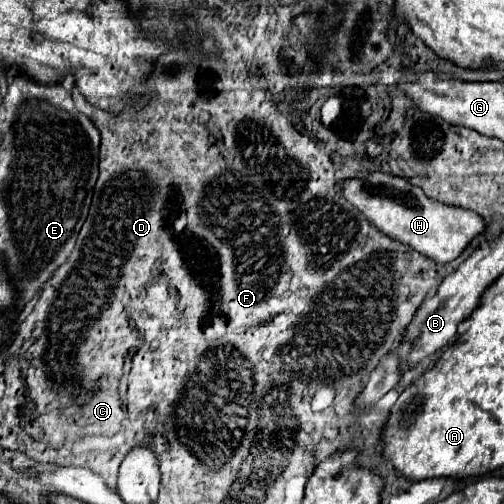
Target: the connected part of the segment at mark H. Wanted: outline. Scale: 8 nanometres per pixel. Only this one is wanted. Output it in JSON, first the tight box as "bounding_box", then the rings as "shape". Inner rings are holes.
{"bounding_box":[341,172,485,264],"shape":[[[357,172],[355,178],[349,178],[349,180],[343,182],[341,192],[343,192],[345,200],[349,200],[361,214],[365,214],[365,218],[377,230],[385,232],[389,238],[393,238],[397,242],[403,242],[403,244],[415,248],[417,252],[429,256],[437,264],[447,264],[447,262],[455,260],[457,256],[463,254],[463,250],[471,244],[473,238],[477,238],[479,234],[485,232],[485,220],[481,216],[477,216],[477,212],[457,208],[457,206],[451,206],[451,204],[441,204],[441,202],[425,196],[425,192],[421,192],[419,186],[409,184],[407,178],[393,176],[393,174],[387,174],[387,172]]]}

